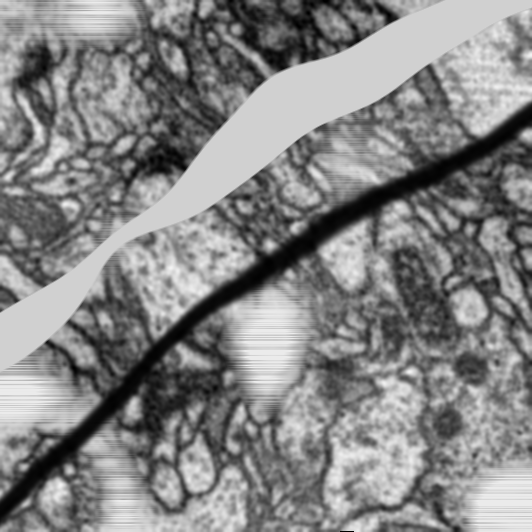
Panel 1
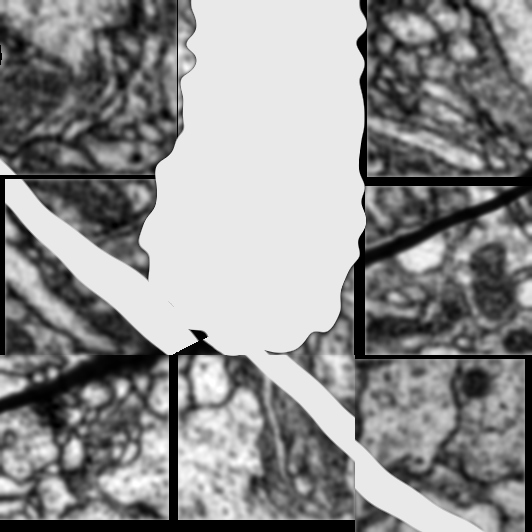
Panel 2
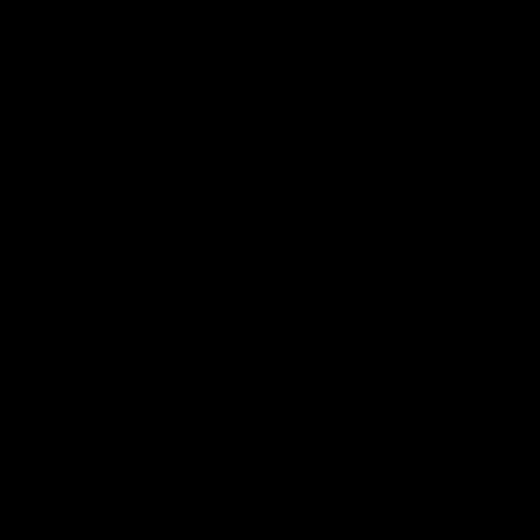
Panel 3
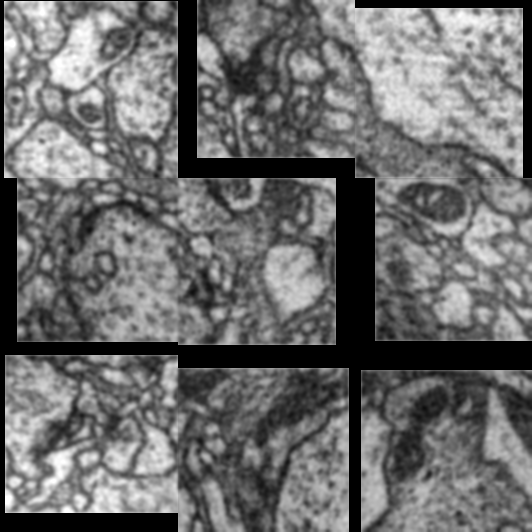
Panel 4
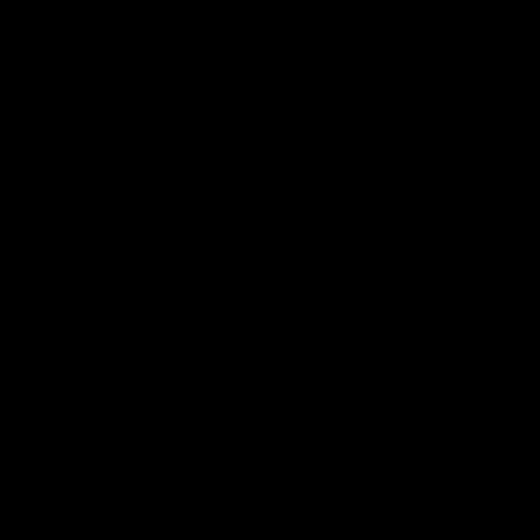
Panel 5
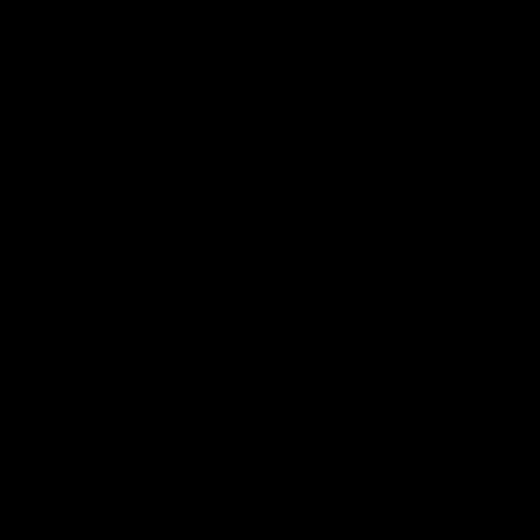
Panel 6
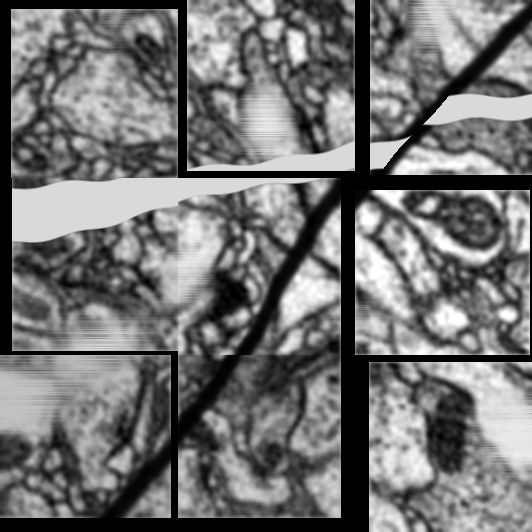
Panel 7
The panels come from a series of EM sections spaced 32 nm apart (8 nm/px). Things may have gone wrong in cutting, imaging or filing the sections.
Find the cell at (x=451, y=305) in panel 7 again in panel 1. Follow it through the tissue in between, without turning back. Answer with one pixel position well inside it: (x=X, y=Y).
(x=470, y=307)

